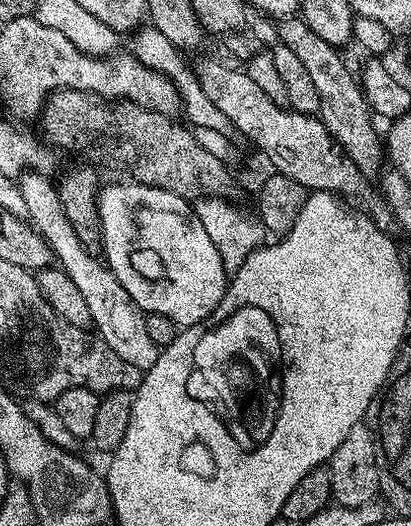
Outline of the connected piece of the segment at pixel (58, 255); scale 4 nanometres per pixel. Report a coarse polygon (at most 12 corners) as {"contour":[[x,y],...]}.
{"contour":[[17,179],[26,218],[81,289],[99,338],[140,373],[161,349],[145,313],[87,250],[58,186]]}

